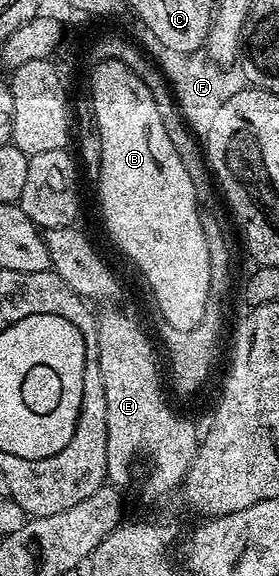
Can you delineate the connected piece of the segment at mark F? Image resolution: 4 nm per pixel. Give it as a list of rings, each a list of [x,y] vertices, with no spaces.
[[[168,51],[165,56],[164,60],[159,60],[158,66],[168,80],[184,122],[188,124],[193,135],[208,135],[210,121],[214,121],[214,113],[218,113],[218,109],[222,109],[222,105],[226,105],[226,101],[230,101],[230,97],[234,97],[234,93],[242,86],[237,72],[212,62],[200,53],[179,55],[177,51]]]

